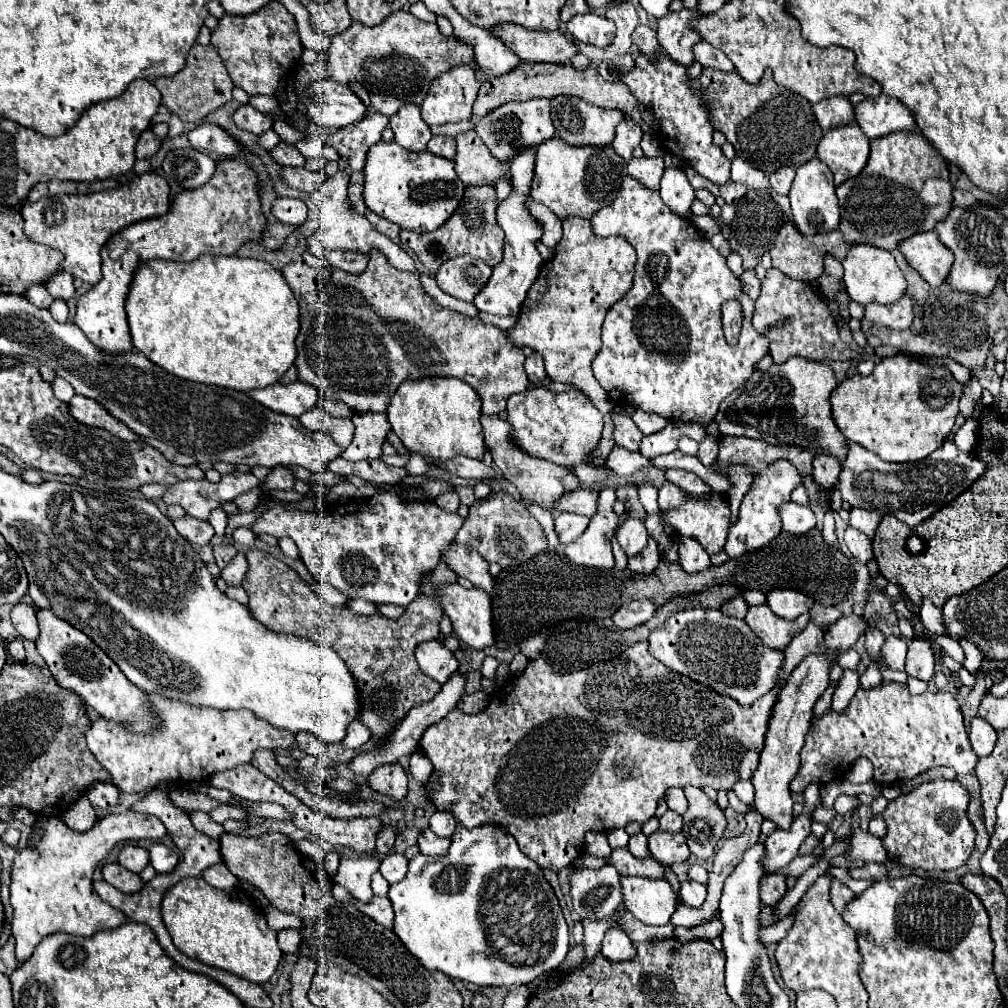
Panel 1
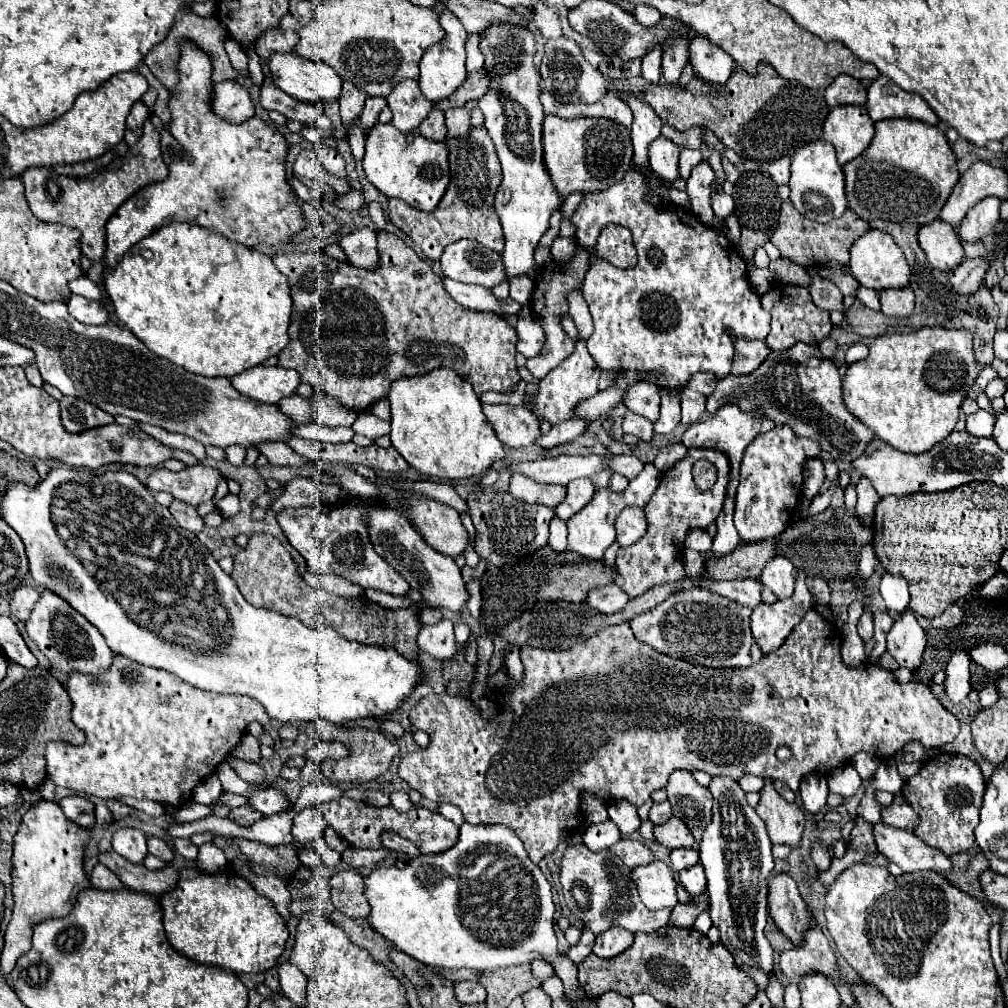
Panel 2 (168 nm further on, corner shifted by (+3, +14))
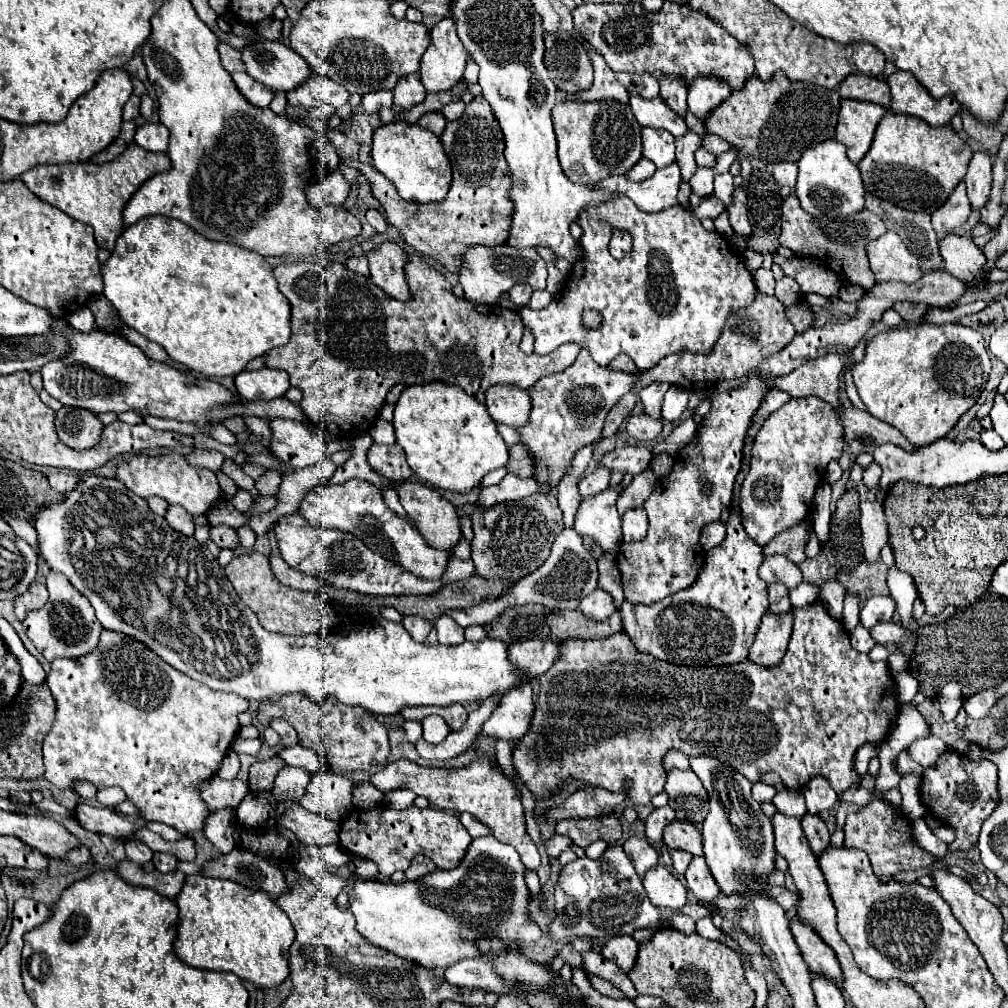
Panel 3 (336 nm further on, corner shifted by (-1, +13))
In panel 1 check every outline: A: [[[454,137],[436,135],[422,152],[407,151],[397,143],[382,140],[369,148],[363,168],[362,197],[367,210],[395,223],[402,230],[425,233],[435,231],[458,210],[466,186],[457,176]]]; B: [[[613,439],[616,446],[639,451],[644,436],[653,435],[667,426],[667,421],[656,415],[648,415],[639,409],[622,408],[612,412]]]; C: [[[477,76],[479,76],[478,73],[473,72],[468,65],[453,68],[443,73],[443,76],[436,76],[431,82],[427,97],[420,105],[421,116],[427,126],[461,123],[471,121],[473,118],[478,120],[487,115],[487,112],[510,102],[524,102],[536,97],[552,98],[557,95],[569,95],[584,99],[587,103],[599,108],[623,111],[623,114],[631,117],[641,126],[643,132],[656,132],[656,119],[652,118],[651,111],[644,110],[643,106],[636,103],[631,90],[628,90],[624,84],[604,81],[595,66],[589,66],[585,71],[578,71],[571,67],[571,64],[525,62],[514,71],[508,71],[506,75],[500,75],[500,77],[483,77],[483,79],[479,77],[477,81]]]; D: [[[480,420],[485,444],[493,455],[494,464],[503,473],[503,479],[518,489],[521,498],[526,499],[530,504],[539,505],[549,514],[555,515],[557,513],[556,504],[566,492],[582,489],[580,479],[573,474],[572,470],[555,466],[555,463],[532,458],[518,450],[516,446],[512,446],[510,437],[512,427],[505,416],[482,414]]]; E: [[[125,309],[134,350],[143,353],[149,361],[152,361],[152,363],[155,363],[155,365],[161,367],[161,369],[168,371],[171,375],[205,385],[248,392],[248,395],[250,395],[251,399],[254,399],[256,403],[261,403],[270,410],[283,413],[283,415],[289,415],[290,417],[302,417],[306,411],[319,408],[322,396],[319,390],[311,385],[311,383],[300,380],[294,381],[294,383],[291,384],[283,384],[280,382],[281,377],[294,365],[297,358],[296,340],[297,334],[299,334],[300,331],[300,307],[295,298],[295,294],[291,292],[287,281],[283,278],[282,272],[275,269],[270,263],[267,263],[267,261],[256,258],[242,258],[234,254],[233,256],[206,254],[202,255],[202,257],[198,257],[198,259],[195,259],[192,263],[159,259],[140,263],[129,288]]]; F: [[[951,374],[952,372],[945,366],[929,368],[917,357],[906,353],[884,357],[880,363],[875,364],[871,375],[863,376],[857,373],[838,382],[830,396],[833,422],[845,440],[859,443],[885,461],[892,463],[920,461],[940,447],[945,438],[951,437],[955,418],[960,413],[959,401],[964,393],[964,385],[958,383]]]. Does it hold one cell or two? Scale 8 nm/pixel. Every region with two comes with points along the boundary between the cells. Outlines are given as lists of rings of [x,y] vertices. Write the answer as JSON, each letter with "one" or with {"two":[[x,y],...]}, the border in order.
{"A":{"two":[[425,150],[439,155],[453,160]]},"B":{"two":[[629,409],[630,418],[644,435]]},"C":{"two":[[482,79],[473,103],[474,117]]},"D":"one","E":{"two":[[279,382],[262,388],[252,388],[247,391]]},"F":"one"}

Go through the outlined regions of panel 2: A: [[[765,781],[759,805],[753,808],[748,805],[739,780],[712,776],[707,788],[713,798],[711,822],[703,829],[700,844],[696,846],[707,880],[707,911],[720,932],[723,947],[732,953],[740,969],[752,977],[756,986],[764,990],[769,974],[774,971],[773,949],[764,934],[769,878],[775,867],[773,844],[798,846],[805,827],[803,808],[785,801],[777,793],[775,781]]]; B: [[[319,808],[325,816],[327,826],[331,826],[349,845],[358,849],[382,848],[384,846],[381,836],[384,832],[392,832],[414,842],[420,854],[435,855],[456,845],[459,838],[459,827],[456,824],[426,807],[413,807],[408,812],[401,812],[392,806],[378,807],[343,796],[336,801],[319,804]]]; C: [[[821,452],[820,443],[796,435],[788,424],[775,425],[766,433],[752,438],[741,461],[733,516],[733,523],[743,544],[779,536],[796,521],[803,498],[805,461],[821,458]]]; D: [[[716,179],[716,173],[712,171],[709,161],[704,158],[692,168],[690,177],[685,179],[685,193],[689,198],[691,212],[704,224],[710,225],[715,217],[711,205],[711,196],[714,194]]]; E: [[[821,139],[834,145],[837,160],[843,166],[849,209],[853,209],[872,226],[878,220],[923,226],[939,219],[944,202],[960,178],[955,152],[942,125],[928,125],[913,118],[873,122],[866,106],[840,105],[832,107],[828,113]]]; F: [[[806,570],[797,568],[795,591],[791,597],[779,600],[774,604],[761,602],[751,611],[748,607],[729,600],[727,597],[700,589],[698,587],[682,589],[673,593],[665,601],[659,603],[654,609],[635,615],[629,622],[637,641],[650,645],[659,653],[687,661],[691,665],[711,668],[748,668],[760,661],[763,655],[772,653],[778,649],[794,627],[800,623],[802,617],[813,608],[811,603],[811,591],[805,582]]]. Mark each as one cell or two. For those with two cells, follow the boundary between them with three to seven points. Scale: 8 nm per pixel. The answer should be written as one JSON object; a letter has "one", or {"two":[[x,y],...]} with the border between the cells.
{"A":{"two":[[755,808],[756,814],[764,823],[772,844]]},"B":"one","C":"one","D":"one","E":{"two":[[875,122],[874,133],[867,146],[858,156],[842,165]]},"F":{"two":[[752,611],[750,613],[751,635],[763,654]]}}

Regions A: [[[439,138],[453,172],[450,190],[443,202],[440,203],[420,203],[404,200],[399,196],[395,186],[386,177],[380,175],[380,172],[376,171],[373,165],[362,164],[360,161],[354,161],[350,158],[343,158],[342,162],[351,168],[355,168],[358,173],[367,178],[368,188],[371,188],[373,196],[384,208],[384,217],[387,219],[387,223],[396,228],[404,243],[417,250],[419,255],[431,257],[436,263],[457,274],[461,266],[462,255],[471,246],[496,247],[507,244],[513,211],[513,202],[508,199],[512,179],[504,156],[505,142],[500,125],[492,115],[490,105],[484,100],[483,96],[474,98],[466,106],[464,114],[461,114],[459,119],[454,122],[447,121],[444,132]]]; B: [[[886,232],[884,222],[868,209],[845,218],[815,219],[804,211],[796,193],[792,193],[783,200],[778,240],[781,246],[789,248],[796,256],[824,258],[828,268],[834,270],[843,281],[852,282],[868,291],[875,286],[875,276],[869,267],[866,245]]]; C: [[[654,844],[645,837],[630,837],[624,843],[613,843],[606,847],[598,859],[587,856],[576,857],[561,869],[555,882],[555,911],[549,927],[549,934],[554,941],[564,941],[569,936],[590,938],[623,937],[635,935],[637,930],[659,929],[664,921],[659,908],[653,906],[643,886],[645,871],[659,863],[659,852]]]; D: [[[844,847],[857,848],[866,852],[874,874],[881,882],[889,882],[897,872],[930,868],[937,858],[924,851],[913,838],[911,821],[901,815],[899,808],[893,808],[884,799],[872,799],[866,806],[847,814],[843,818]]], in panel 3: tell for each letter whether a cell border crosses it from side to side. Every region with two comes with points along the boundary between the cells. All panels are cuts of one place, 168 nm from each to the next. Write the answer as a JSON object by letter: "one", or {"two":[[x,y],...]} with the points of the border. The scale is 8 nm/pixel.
{"A":"one","B":"one","C":{"two":[[621,843],[623,851],[635,871],[641,877]]},"D":"one"}

